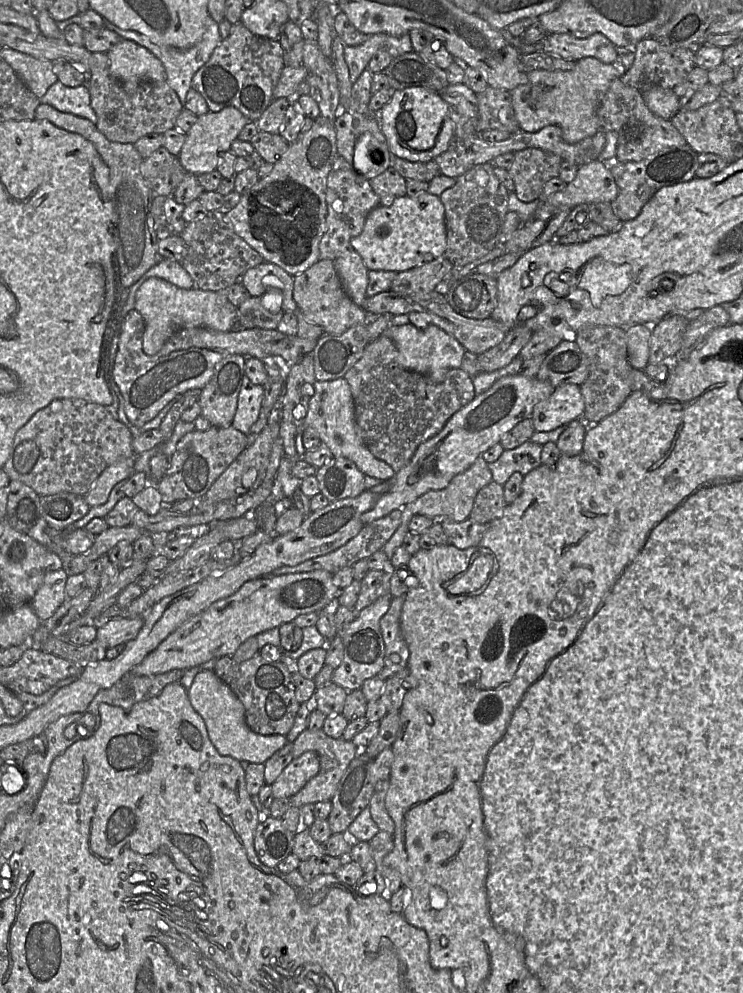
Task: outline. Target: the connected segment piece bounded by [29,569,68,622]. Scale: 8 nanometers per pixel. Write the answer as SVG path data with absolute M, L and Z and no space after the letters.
M53 570L45 574L35 596L29 602L41 622L49 619L66 600L65 585L68 574L65 570Z

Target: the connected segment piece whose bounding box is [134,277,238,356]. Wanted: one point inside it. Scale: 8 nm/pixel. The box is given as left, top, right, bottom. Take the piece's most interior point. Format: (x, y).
(165, 308)

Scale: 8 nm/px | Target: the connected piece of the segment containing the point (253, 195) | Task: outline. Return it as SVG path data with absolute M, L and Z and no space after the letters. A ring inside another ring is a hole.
M319 116L311 129L304 134L299 133L298 138L291 144L281 135L265 131L258 131L250 142L263 160L274 164L274 167L267 176L259 179L253 187L241 195L238 204L224 214L224 221L256 250L264 261L276 264L288 274L296 276L320 259L319 245L326 232L327 178L338 156L334 123Z

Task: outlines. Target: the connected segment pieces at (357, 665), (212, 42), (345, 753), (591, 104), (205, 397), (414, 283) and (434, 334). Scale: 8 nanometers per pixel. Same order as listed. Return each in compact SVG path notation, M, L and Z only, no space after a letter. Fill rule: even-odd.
M389 593L379 597L360 611L355 619L340 630L337 629L334 620L334 605L319 612L316 627L320 634L328 641L339 635L344 645L343 660L332 674L333 683L345 688L347 691L361 689L365 680L376 676L383 668L385 644L380 630L380 620L388 611L391 600L392 596Z
M208 15L206 19L206 30L201 40L189 48L176 48L172 46L158 45L152 42L147 36L133 30L121 29L104 17L103 21L106 28L110 28L110 30L119 34L123 39L134 41L135 43L145 47L162 62L167 73L166 82L177 93L182 105L185 104L187 93L191 88L193 76L204 64L207 63L215 48L222 42L219 32L219 23L212 19L210 15Z
M306 729L293 742L293 756L297 758L307 751L314 751L319 758L319 772L310 779L306 785L294 796L288 798L290 806L302 807L306 804L315 804L321 801L330 801L338 787L338 784L349 767L350 763L358 755L360 749L352 742L342 737L331 738L320 730Z
M585 57L569 71L533 70L527 76L526 84L510 91L520 130L532 133L548 125L557 125L562 130L564 141L574 144L600 130L598 109L611 82L620 77L620 72L613 64Z
M233 354L222 359L216 366L210 381L200 390L198 403L200 416L207 419L211 426L228 427L232 424L237 409L237 399L245 375L246 357Z
M440 257L407 271L397 273L389 291L401 295L423 295L432 292L437 285L449 277L453 264Z
M411 323L401 326L391 325L382 335L394 342L398 350L397 362L400 366L427 376L434 383L444 381L450 369L460 368L466 351L458 340L434 324L430 324L424 330L416 328Z

